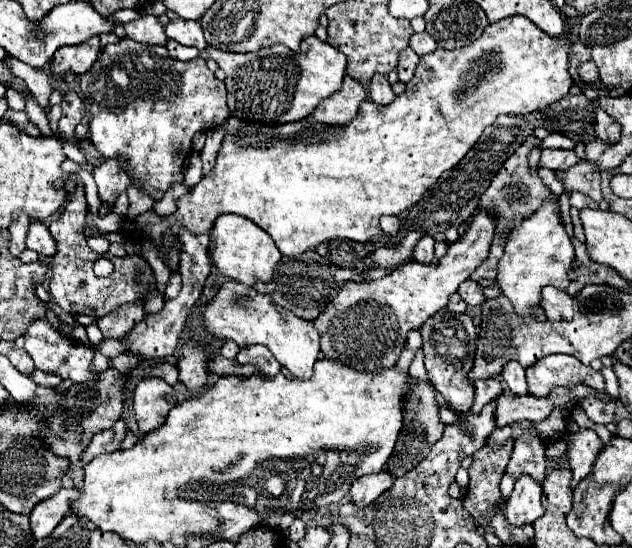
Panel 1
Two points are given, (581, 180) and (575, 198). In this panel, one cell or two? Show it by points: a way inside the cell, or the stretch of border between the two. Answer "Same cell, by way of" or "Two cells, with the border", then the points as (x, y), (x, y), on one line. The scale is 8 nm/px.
Two cells, with the border (570, 193), (581, 192), (582, 194), (589, 196), (590, 198), (592, 198), (592, 200), (594, 200), (594, 202), (597, 202), (599, 204)

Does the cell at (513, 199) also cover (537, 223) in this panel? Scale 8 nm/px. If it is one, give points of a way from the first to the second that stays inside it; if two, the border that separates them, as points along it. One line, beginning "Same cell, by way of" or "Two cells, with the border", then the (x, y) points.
Two cells, with the border (514, 225), (520, 224), (528, 216), (534, 214), (542, 205), (542, 202), (555, 197)

